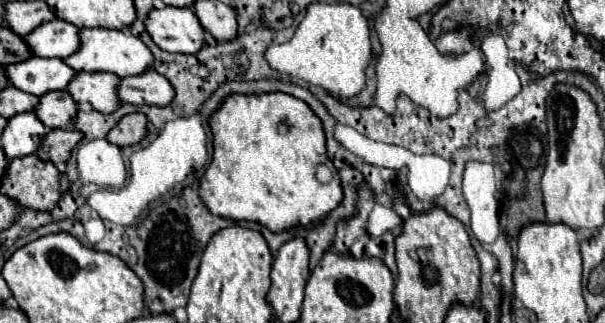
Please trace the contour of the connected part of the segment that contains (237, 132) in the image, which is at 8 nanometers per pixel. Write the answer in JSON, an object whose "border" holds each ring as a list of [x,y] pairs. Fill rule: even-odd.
{"border":[[[257,93],[257,95],[229,95],[217,111],[209,117],[213,133],[213,159],[199,181],[199,197],[213,215],[235,221],[257,221],[271,231],[283,231],[293,225],[309,225],[323,219],[335,209],[343,197],[337,169],[327,157],[325,131],[321,119],[311,107],[287,93]],[[327,165],[333,173],[329,183],[319,183],[317,167]]]}

